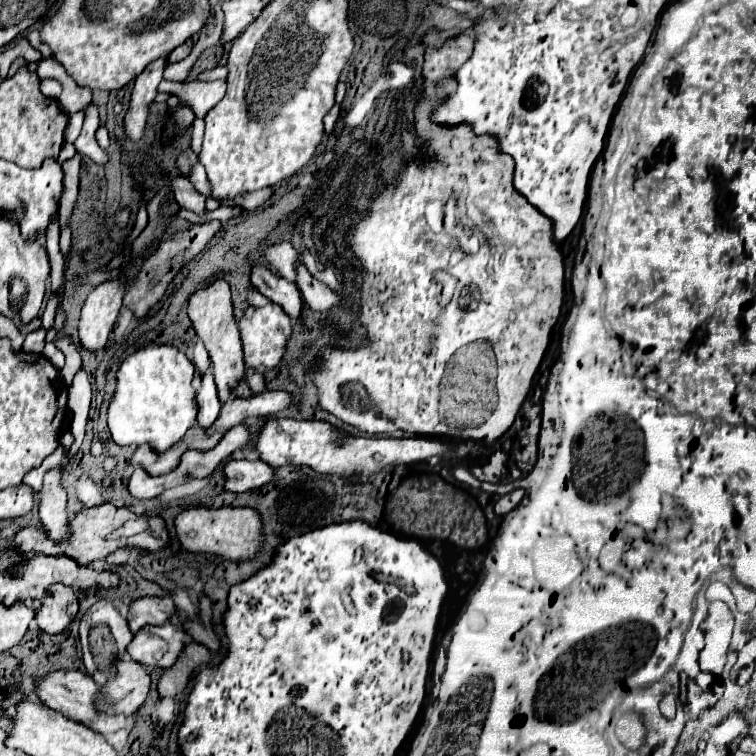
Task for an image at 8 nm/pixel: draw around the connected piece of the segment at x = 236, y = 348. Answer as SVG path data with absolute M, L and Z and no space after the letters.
M215 280L203 290L197 290L189 300L189 318L193 322L193 328L197 336L203 340L205 348L209 350L211 364L213 364L213 376L219 390L219 400L231 400L233 388L245 378L245 360L243 360L243 344L239 336L237 322L233 318L233 306L231 306L231 292L229 284L225 280Z

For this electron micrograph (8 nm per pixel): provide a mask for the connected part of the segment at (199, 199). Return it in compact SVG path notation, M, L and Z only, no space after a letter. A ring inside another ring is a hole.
M175 176L171 180L171 188L173 188L173 194L175 194L175 198L177 198L177 202L179 202L181 208L191 210L191 212L195 212L199 216L209 214L209 210L205 206L207 196L203 196L201 192L197 192L195 186L187 178L177 178Z

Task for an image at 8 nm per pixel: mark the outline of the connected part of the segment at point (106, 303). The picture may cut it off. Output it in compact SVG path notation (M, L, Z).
M109 280L97 286L85 300L79 320L79 340L85 350L99 352L105 348L121 308L123 292L123 280Z

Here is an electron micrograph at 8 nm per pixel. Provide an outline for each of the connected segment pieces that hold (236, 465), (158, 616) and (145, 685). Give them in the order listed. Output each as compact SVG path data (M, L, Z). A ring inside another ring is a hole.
M229 460L223 468L227 482L225 488L231 492L247 492L265 486L275 478L275 470L263 460Z
M171 596L163 598L139 598L131 604L129 628L131 632L139 632L143 626L159 626L165 624L177 612Z
M135 660L119 662L115 668L117 678L101 688L99 708L111 714L133 714L151 690L151 672Z

